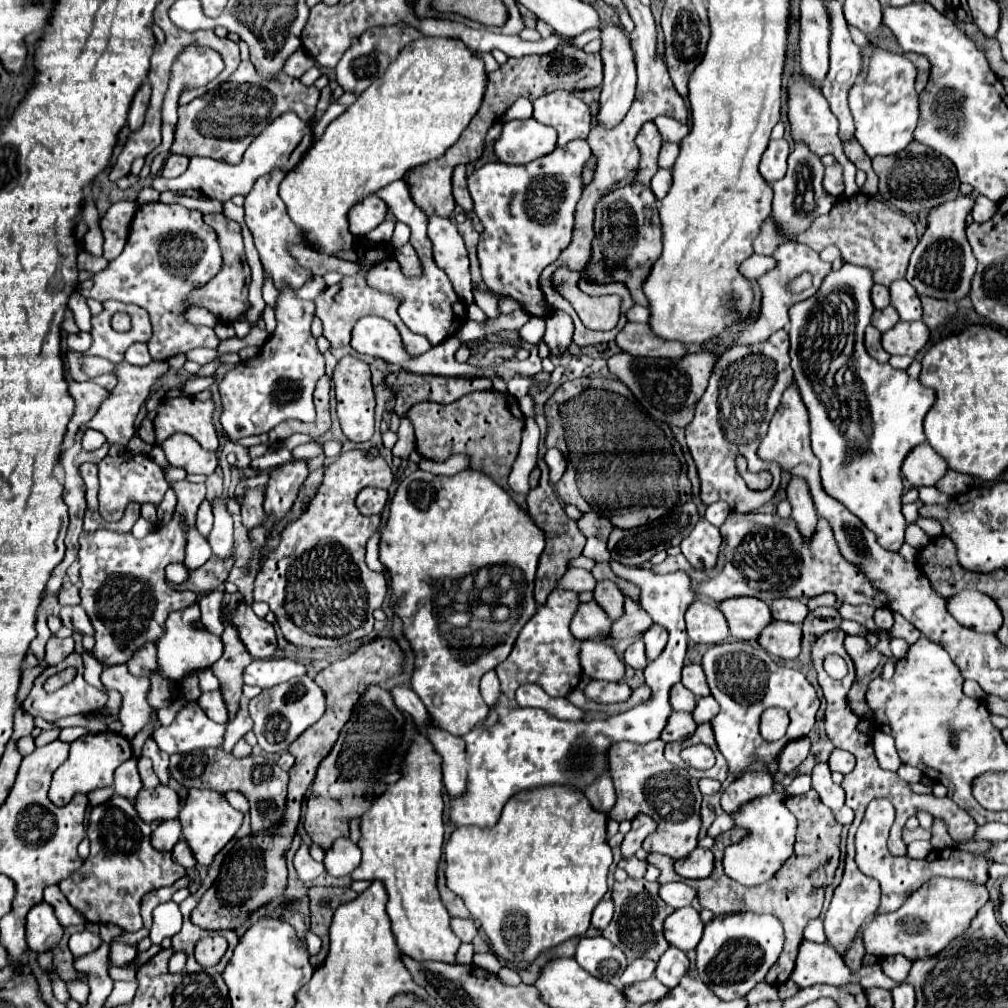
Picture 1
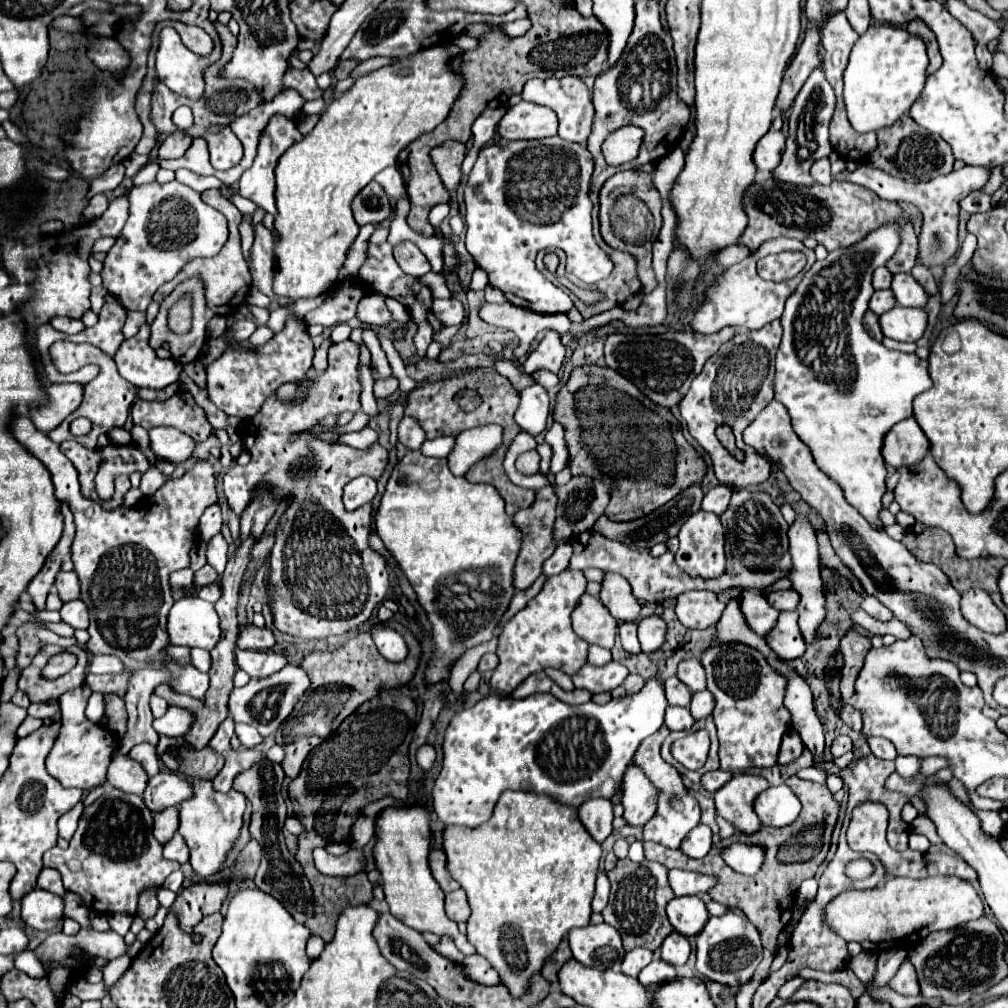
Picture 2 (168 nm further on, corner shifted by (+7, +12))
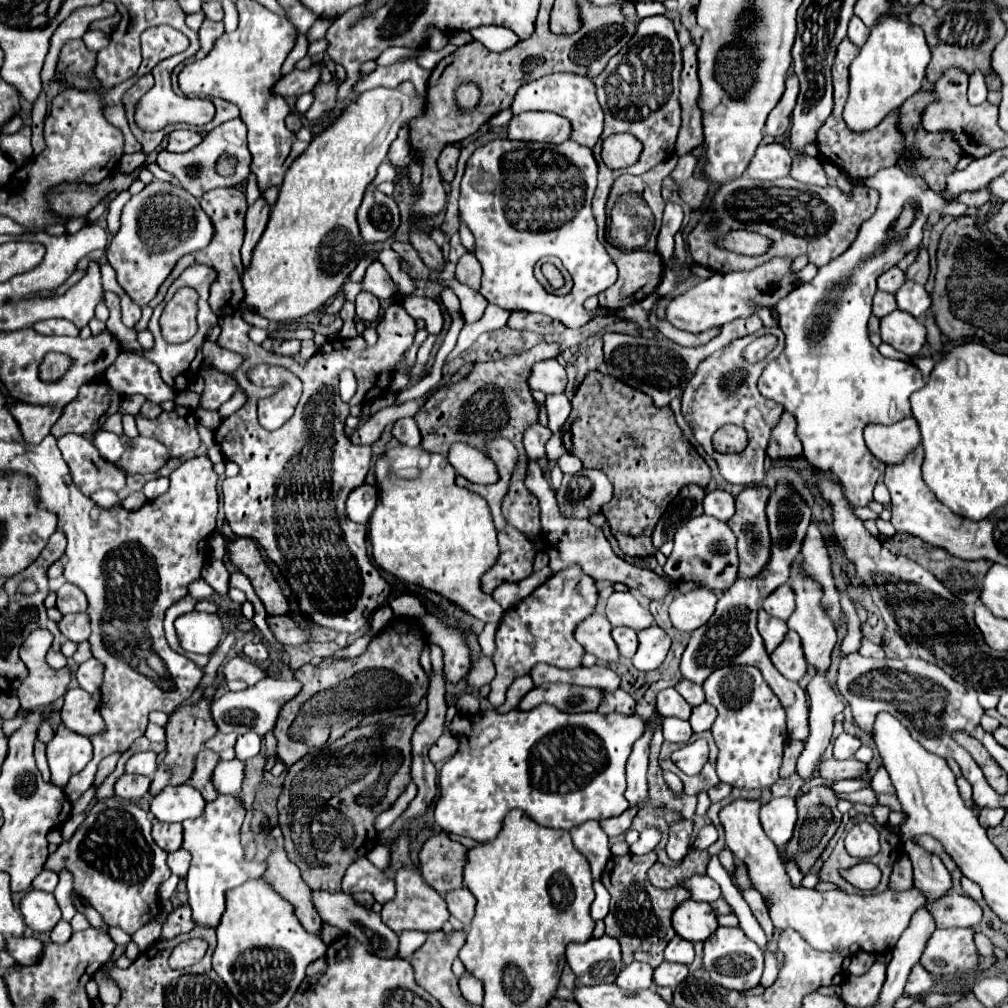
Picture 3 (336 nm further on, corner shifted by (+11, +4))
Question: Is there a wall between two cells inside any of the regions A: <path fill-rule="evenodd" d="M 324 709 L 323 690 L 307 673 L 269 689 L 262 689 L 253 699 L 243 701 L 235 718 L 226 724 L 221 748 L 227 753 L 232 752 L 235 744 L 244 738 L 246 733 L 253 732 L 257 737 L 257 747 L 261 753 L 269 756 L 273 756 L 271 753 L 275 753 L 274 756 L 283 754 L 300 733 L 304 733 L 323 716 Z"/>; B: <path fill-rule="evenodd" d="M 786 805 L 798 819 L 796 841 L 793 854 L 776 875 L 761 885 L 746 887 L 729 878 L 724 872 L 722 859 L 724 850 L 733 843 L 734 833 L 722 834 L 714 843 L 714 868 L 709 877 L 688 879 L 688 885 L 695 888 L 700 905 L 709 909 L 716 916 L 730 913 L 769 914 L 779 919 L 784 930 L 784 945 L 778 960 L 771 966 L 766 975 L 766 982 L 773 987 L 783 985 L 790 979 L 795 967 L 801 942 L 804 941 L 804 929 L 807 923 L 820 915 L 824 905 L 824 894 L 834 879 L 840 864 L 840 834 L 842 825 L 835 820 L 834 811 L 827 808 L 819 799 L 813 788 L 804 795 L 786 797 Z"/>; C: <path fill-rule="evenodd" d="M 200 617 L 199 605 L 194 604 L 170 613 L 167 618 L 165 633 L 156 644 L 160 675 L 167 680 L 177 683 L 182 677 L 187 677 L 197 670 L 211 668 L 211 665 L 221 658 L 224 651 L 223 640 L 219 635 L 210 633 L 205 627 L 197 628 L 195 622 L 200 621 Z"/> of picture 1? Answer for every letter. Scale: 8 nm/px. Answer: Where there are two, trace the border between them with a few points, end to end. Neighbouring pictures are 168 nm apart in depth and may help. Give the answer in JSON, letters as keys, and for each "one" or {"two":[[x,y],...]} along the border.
{"A":{"two":[[247,701],[245,710],[251,720],[252,731]]},"B":"one","C":"one"}

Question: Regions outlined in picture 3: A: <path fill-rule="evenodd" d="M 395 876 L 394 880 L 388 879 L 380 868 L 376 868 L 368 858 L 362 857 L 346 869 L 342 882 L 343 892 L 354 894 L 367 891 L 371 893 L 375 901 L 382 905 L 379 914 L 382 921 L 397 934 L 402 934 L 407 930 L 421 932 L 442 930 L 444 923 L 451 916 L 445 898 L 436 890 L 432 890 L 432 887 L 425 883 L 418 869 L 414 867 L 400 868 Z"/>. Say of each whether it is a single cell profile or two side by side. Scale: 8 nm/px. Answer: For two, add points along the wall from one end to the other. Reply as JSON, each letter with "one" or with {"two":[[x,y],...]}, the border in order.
{"A":{"two":[[394,880],[395,894],[382,905]]}}

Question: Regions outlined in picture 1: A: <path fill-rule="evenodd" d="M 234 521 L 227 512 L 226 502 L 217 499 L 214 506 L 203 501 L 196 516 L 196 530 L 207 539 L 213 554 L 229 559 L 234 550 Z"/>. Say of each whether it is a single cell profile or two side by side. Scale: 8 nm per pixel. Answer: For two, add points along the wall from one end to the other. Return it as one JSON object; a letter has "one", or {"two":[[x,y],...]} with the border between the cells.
{"A":{"two":[[212,506],[213,522],[211,531],[206,538]]}}

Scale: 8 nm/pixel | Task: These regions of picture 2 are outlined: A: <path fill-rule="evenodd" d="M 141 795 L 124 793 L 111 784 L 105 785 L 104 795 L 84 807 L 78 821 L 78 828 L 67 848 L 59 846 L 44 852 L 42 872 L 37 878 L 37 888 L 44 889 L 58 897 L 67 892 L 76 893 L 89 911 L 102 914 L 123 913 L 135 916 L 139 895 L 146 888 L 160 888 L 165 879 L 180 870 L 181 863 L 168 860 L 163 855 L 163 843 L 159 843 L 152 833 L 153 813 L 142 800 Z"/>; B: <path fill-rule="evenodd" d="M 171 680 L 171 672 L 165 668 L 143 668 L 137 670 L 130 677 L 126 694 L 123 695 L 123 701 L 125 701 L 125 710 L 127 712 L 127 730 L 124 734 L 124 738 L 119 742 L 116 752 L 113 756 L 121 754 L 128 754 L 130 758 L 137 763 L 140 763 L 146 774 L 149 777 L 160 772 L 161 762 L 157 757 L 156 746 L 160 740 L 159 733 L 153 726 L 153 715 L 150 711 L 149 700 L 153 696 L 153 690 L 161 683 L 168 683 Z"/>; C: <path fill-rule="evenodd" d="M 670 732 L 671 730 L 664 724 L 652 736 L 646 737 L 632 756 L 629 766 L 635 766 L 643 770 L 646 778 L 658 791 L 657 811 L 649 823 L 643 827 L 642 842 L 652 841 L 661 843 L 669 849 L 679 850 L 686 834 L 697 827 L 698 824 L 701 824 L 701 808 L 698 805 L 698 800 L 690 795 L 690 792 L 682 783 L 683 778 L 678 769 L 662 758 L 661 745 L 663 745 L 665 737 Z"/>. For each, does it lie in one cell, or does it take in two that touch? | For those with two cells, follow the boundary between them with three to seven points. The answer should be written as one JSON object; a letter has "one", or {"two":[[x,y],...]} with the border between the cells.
{"A":{"two":[[43,868],[55,868],[60,875],[62,886],[67,891]]},"B":{"two":[[155,746],[145,741],[136,743],[128,753]]},"C":"one"}

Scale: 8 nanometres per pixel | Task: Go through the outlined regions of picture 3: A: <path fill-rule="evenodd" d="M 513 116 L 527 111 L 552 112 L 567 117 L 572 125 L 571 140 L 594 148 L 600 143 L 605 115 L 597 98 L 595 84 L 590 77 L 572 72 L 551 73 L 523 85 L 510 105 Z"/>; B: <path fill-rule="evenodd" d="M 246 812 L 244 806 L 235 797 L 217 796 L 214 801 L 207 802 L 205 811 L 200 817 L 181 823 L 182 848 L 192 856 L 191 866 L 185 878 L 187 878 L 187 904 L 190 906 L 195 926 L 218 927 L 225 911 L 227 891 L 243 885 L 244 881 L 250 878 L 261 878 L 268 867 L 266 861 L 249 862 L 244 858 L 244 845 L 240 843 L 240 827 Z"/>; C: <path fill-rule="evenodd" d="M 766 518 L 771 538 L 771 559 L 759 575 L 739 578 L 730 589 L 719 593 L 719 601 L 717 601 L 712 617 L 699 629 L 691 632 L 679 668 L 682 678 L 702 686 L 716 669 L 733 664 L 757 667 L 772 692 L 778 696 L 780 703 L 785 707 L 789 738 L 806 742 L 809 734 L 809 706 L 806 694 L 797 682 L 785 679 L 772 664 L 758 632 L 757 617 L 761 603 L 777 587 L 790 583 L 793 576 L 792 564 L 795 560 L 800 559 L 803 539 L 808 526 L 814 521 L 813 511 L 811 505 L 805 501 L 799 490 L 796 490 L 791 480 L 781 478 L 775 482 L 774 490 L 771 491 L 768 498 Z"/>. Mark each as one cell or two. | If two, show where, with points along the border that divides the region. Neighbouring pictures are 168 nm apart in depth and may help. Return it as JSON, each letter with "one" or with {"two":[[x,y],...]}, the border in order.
{"A":"one","B":"one","C":"one"}

